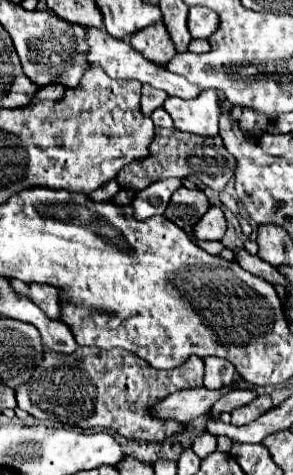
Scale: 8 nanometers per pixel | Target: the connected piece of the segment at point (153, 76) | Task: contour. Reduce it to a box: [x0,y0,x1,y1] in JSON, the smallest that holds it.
[85,27,201,99]

